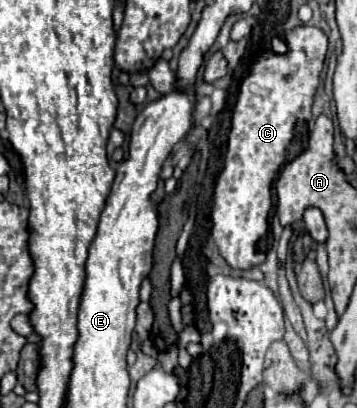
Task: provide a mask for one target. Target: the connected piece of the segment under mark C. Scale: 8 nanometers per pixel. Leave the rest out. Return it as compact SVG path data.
M299 25L285 33L283 39L289 51L285 55L263 51L241 83L241 93L233 109L225 165L215 183L211 235L231 269L247 271L267 259L267 253L259 249L259 241L269 231L267 219L273 207L271 183L285 161L295 123L299 119L311 119L311 105L327 55L329 37L319 27Z

